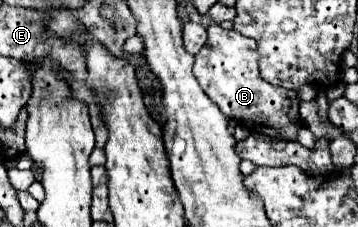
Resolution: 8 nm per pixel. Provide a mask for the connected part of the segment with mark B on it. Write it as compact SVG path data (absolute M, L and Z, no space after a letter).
M219 24L207 28L207 42L195 54L193 74L199 80L205 94L219 106L227 118L235 118L251 132L277 138L297 140L297 132L303 126L299 116L297 90L285 90L271 86L259 74L259 54L253 38L247 38L235 30L225 30Z

